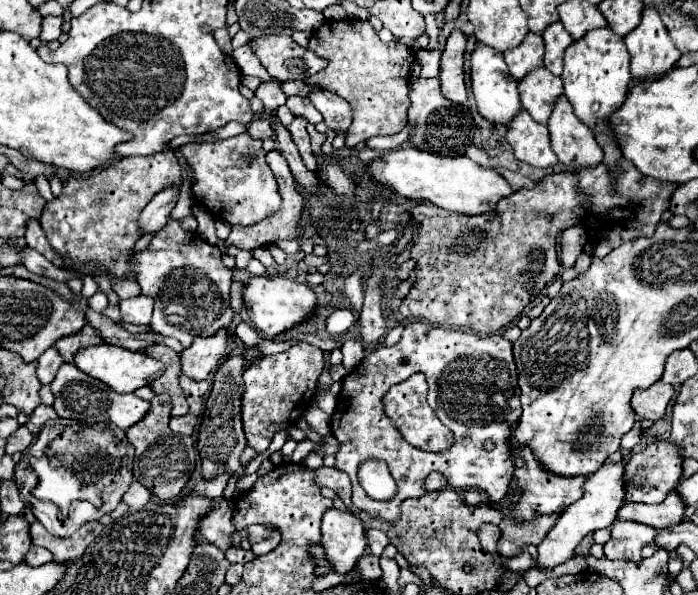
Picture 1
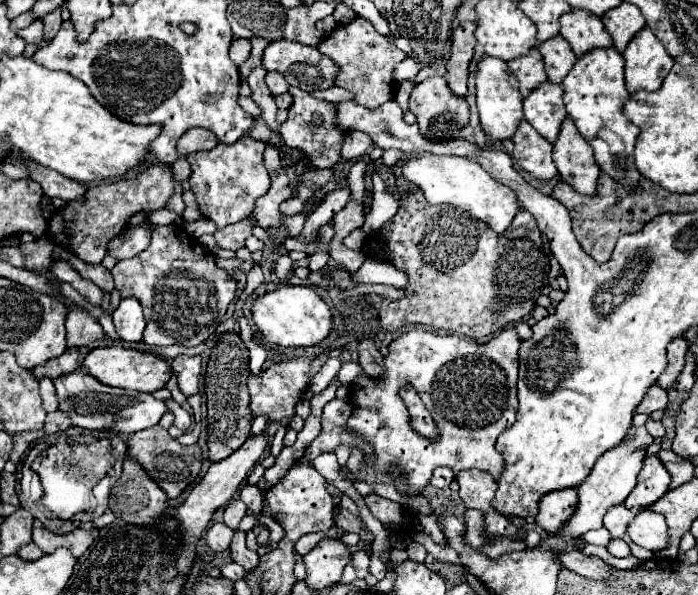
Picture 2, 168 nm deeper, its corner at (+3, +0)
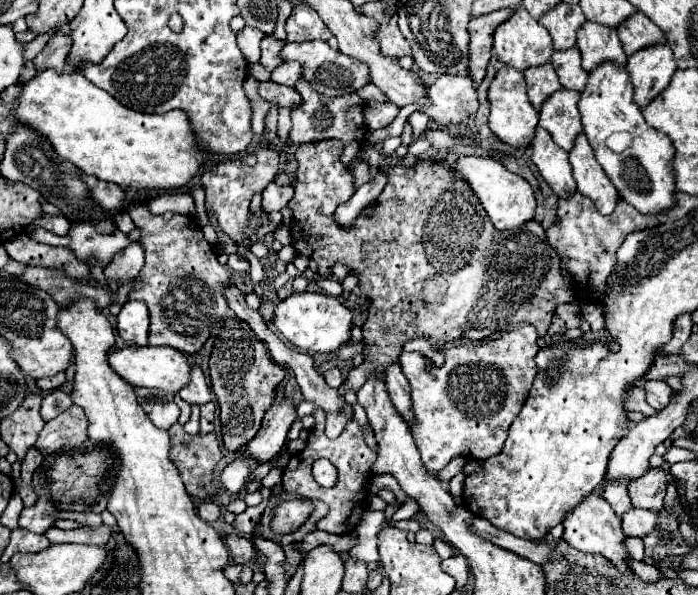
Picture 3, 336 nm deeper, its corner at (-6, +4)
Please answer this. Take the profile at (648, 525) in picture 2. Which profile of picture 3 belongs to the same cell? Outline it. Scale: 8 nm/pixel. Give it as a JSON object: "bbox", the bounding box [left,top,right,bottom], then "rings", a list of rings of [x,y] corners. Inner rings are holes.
{"bbox":[622,508,656,536],"rings":[[[630,508],[622,514],[622,526],[624,532],[628,536],[646,536],[652,530],[656,530],[656,512],[648,512],[648,510],[638,510],[638,508]]]}

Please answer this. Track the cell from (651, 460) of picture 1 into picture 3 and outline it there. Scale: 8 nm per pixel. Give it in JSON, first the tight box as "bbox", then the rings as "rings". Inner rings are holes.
{"bbox":[628,468,666,512],"rings":[[[658,468],[648,470],[642,478],[632,480],[628,484],[628,496],[632,500],[634,508],[660,512],[664,508],[664,496],[666,496],[666,474]]]}

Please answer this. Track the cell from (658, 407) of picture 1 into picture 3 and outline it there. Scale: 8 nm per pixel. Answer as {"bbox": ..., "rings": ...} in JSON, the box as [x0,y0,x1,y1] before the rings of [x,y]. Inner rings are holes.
{"bbox":[644,380,672,410],"rings":[[[648,380],[644,384],[646,388],[646,402],[656,408],[656,410],[662,410],[666,408],[666,404],[670,402],[670,396],[672,396],[672,388],[666,384],[666,382],[660,382],[660,380]]]}

